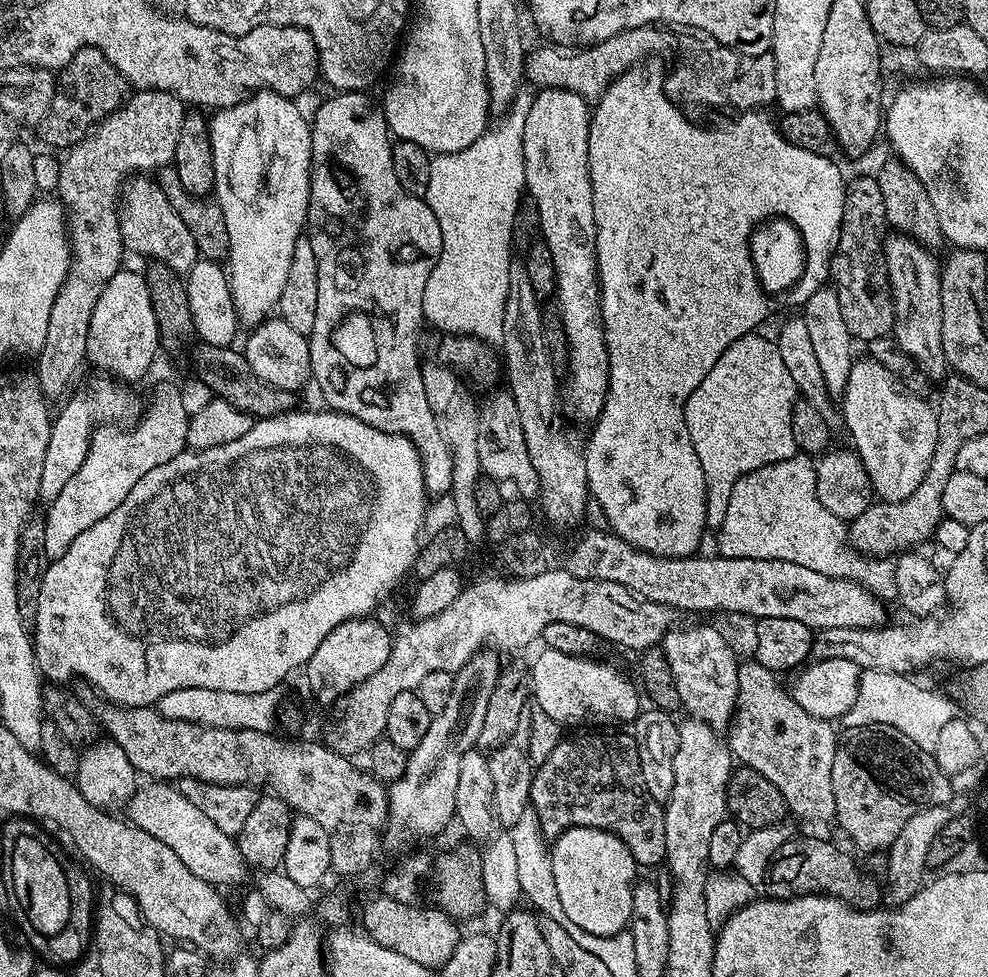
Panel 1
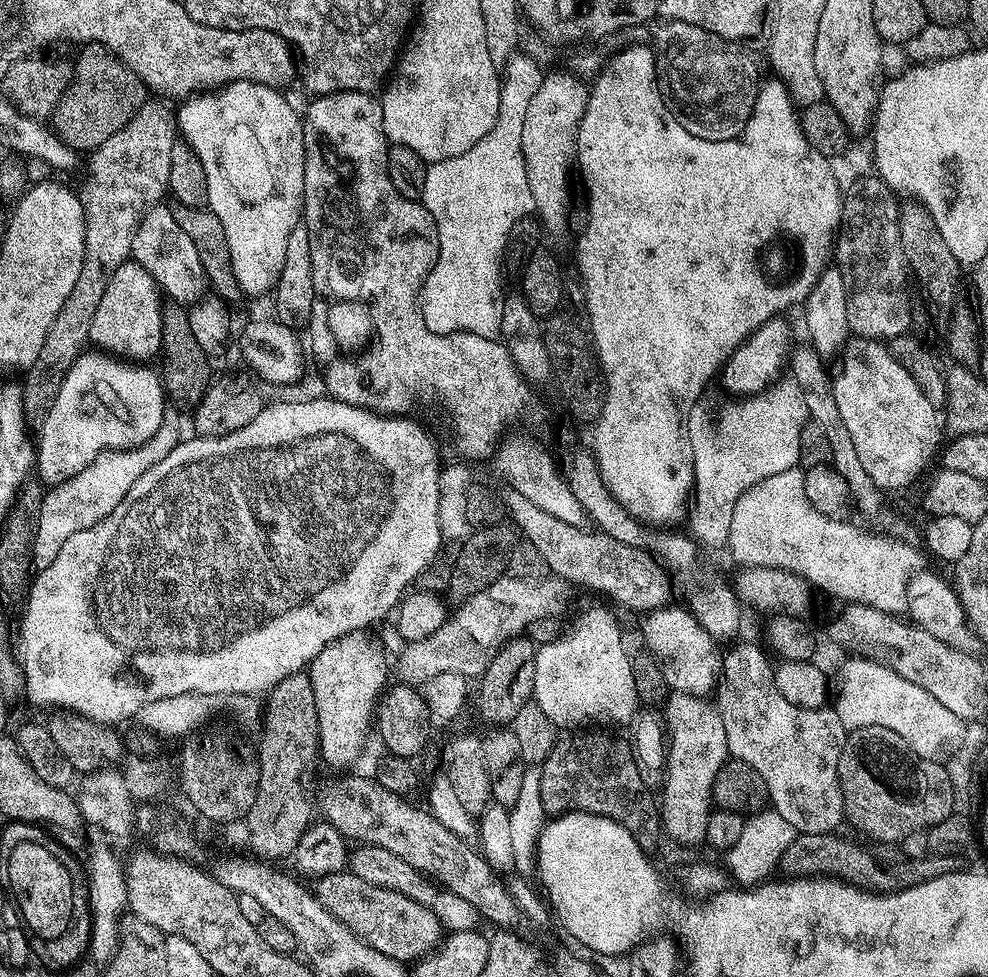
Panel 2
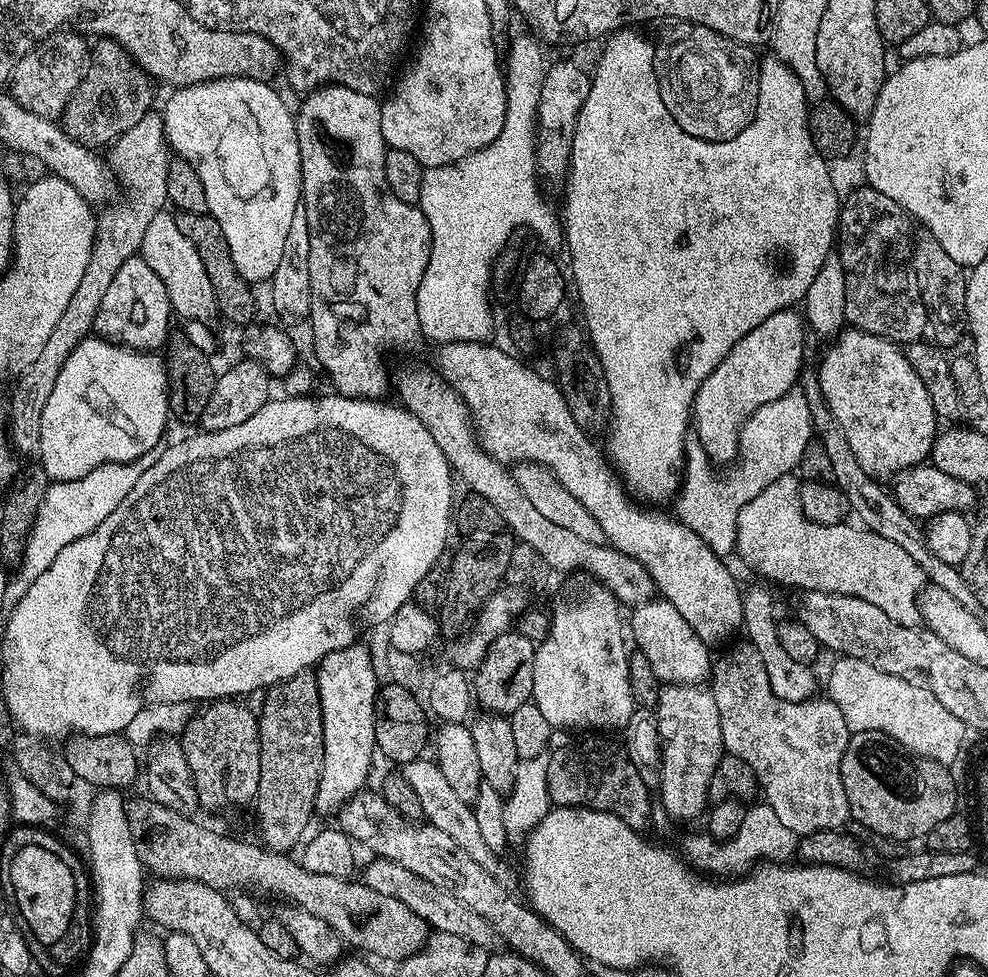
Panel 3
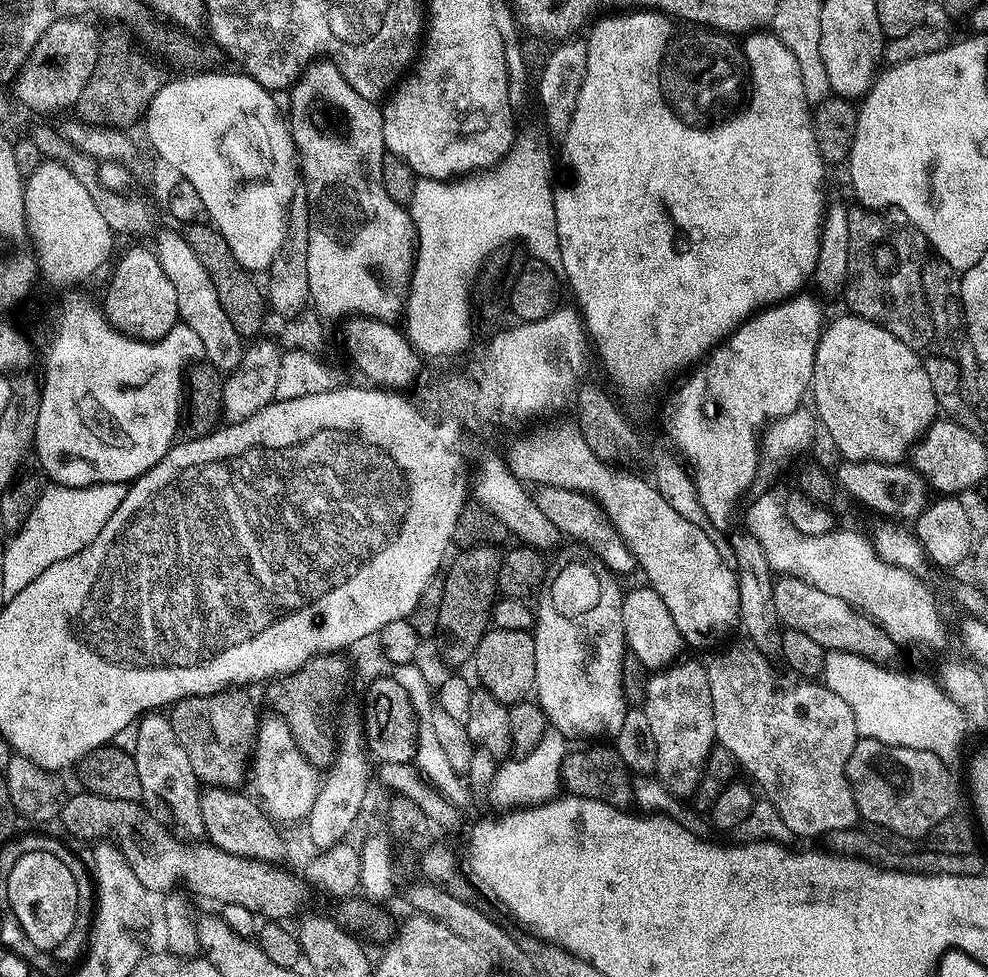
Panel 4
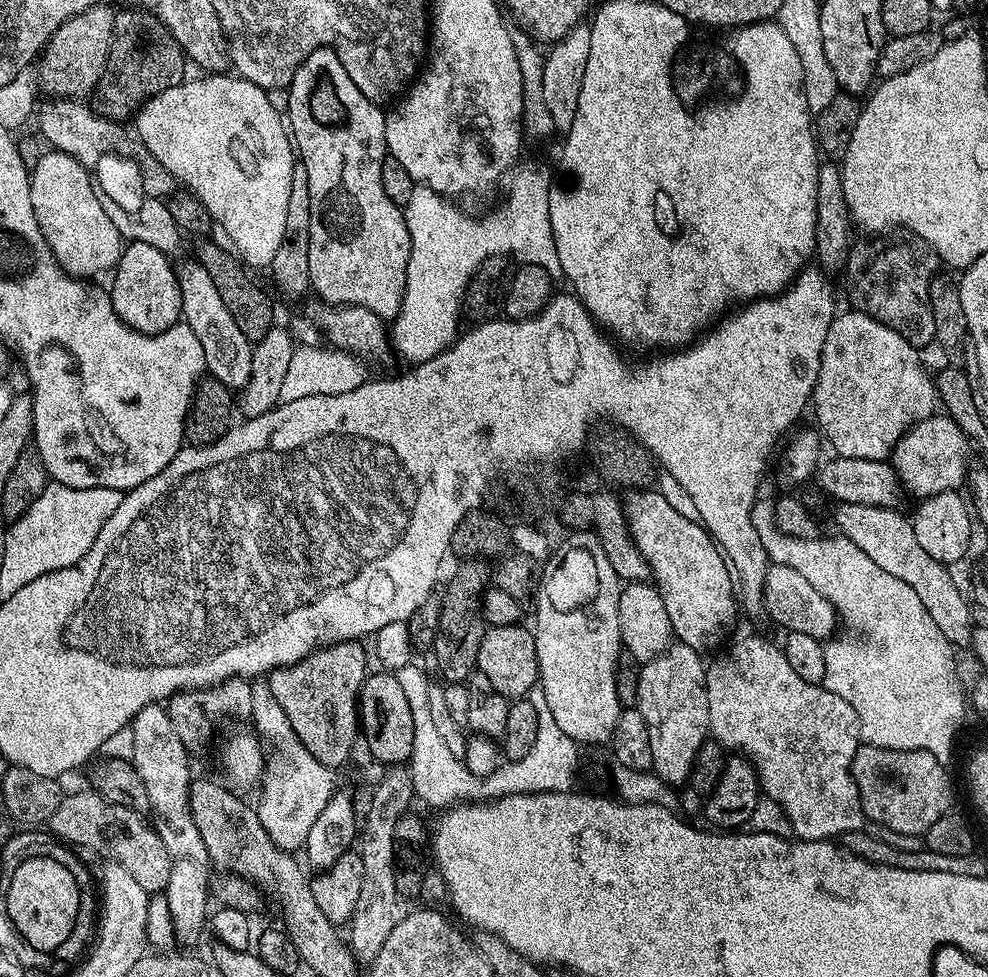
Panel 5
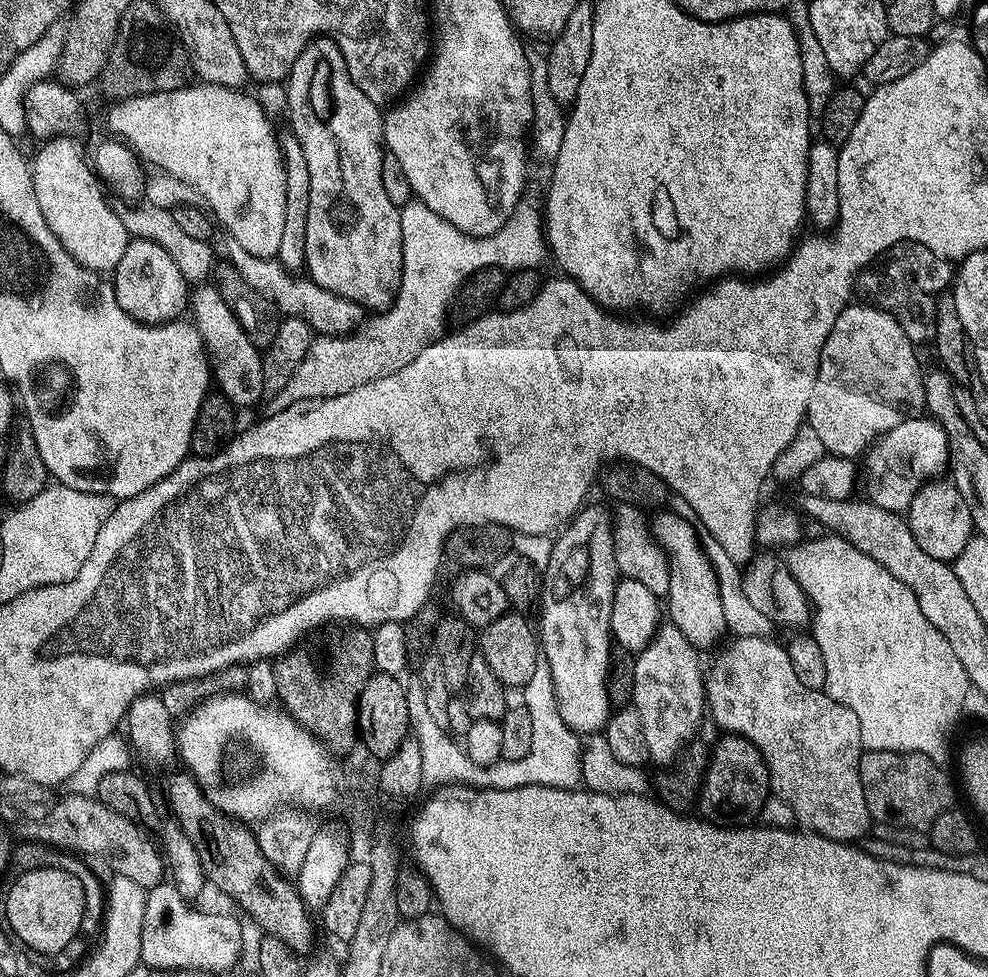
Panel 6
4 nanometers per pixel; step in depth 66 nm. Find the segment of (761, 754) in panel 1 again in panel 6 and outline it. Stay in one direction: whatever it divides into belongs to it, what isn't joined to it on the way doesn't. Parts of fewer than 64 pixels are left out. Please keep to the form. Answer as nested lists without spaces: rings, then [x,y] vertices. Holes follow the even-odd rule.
[[[736,636],[732,641],[706,678],[706,708],[710,720],[724,728],[720,730],[725,733],[741,736],[758,746],[770,774],[771,795],[794,810],[801,829],[831,840],[863,841],[871,833],[868,831],[874,827],[874,821],[866,806],[860,777],[862,745],[858,714],[830,698],[827,692],[802,686],[798,674],[794,674],[794,666],[790,666],[790,654],[783,643],[775,644],[775,639],[769,637]]]

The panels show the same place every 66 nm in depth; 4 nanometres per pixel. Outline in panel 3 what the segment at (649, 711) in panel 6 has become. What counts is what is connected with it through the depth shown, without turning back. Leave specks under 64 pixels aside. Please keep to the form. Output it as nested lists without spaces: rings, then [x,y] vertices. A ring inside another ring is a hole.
[[[664,684],[654,709],[660,735],[660,786],[658,804],[672,820],[696,820],[709,807],[708,787],[719,760],[726,753],[722,738],[722,722],[718,718],[718,702],[711,691],[700,684]]]

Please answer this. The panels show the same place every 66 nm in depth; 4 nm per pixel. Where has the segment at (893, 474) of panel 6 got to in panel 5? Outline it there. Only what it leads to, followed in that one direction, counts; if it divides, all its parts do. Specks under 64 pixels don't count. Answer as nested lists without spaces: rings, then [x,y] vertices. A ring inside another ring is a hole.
[[[933,414],[908,429],[905,436],[896,443],[890,463],[907,493],[909,490],[915,498],[923,498],[957,491],[965,485],[971,467],[970,448],[971,441],[949,415]]]

